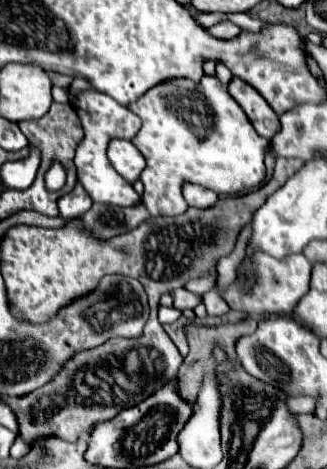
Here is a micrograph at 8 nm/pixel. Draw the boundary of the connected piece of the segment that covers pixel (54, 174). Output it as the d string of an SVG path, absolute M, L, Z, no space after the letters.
M55 163L49 171L47 171L47 177L45 177L45 183L51 191L57 191L65 185L65 173L63 173L63 167L59 163Z

